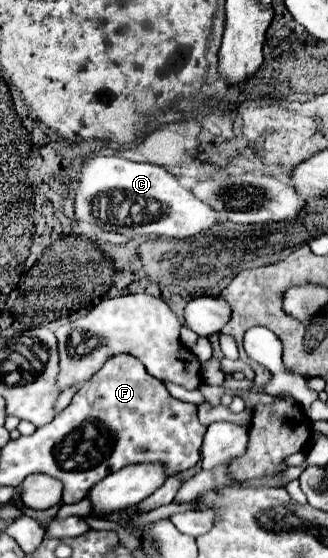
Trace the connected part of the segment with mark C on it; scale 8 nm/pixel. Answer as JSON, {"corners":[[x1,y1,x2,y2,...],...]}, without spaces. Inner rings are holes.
{"corners":[[90,156,84,158,78,174,78,190,74,196,74,212,80,220,88,210,90,214,108,224,114,232,124,236,168,236,190,238,216,224,216,214,192,196,190,190,178,184,178,180,164,168,154,164,138,164,118,156],[96,198,96,214,92,200]]}

